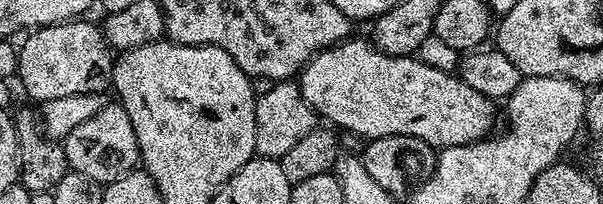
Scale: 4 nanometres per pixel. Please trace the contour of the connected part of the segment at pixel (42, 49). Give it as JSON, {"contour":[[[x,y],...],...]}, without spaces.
{"contour":[[[73,20],[59,22],[57,26],[41,26],[29,33],[24,47],[19,47],[20,59],[16,65],[18,79],[24,85],[24,90],[33,98],[36,104],[46,100],[58,100],[58,96],[74,96],[78,92],[94,92],[99,94],[109,89],[112,80],[113,51],[104,38],[104,31],[99,25],[88,20]]]}

